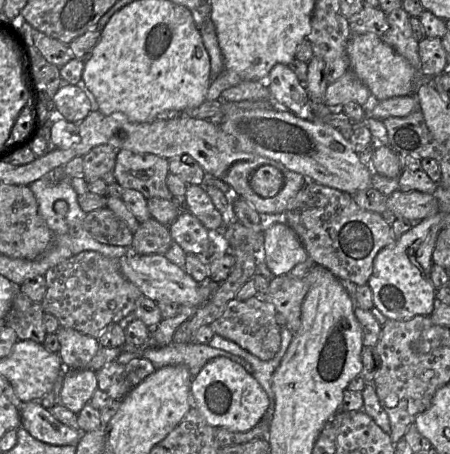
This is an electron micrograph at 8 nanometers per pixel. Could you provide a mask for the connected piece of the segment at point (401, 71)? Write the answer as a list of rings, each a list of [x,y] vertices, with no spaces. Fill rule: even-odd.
[[[373,33],[352,35],[347,44],[347,56],[350,70],[369,88],[372,96],[378,101],[415,94],[419,86],[429,78],[417,72],[407,59]]]

